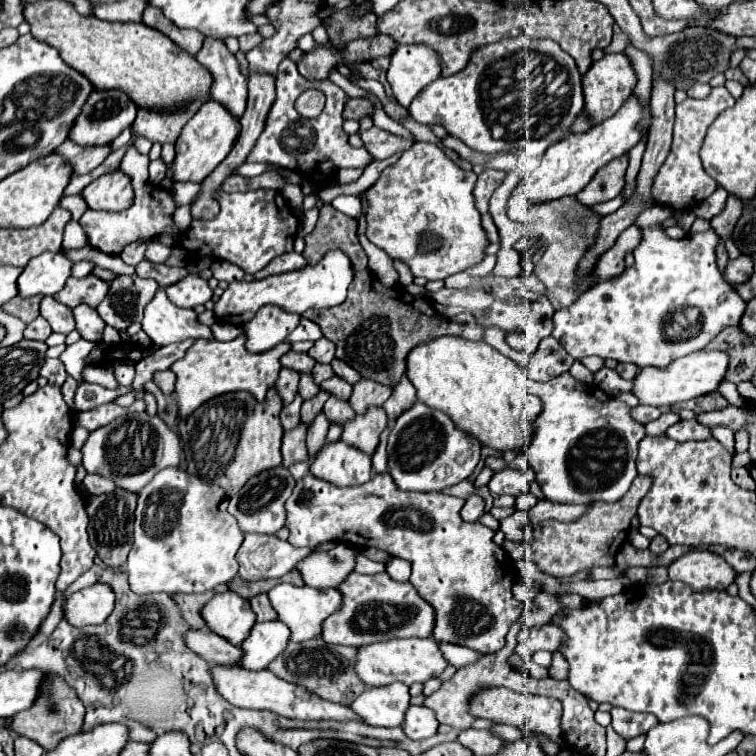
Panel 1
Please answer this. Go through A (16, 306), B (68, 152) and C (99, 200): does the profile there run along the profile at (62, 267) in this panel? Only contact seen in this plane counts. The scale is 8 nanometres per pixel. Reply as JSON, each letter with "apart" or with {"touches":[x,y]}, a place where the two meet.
{"A":{"touches":[29,296]},"B":"apart","C":"apart"}

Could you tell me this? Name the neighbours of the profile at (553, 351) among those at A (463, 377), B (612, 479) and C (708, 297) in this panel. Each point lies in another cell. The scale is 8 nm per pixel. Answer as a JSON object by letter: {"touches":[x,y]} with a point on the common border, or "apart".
{"A":{"touches":[527,373]},"B":{"touches":[553,377]},"C":{"touches":[562,346]}}

